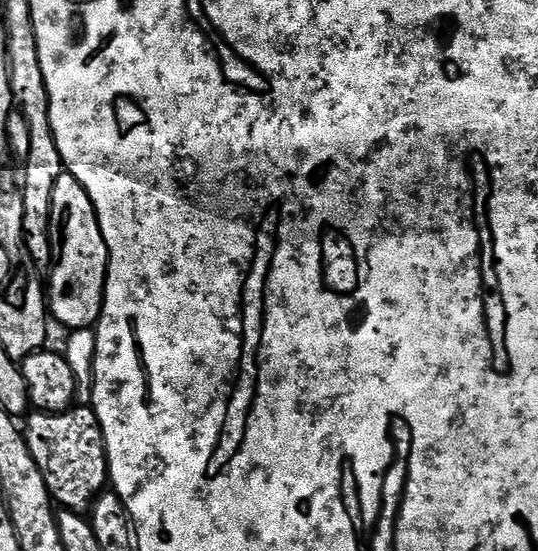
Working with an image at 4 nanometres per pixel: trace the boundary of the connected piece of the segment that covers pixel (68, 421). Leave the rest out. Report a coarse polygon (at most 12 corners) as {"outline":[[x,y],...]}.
{"outline":[[93,406],[35,410],[26,444],[50,498],[89,512],[110,478]]}

